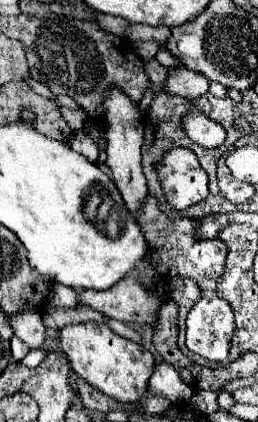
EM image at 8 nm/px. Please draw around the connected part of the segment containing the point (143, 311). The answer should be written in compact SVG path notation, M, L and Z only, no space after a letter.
M129 273L123 281L107 291L81 291L81 303L129 325L153 325L163 299L137 281L137 273Z

